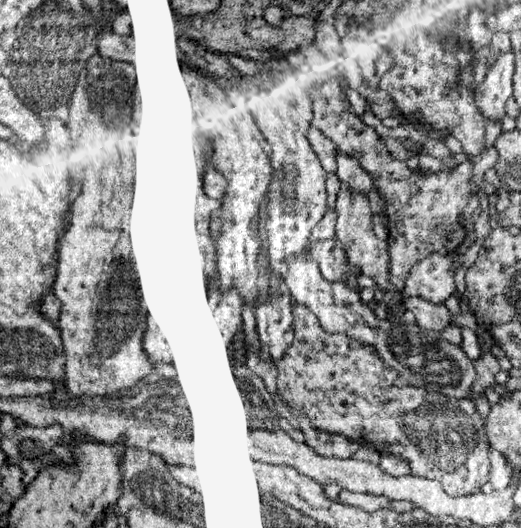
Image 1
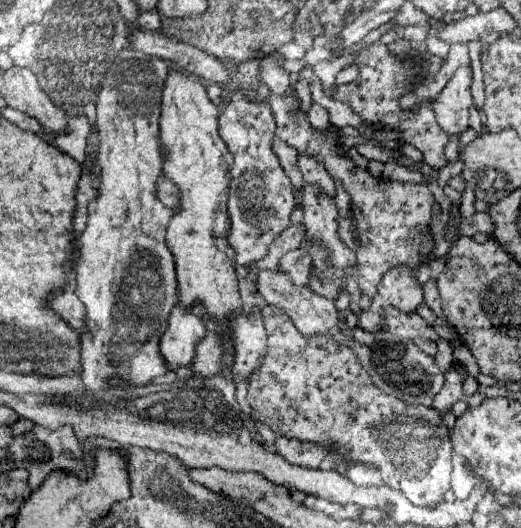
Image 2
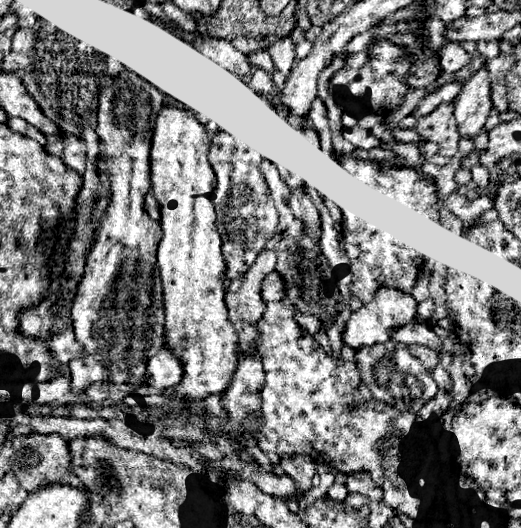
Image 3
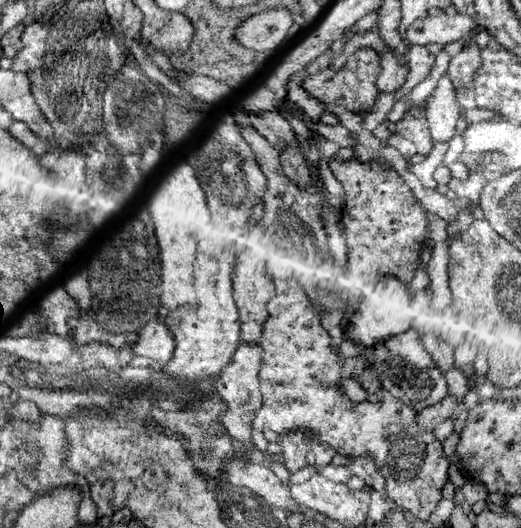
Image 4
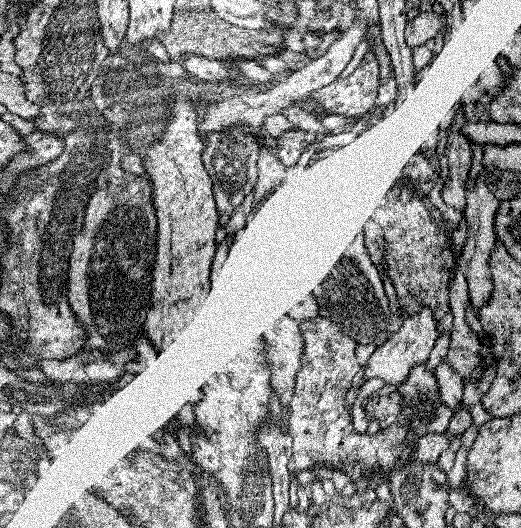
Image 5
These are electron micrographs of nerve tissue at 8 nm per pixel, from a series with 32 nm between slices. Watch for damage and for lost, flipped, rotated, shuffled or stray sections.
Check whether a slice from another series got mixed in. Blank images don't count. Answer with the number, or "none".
none

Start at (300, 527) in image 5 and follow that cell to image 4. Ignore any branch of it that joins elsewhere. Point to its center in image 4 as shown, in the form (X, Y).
(261, 480)

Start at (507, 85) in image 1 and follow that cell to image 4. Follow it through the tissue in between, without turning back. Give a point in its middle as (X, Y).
(443, 108)

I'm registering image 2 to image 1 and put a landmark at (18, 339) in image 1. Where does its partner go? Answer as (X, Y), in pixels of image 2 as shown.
(38, 339)

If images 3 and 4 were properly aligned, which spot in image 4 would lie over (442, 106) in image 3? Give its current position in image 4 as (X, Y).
(414, 106)

